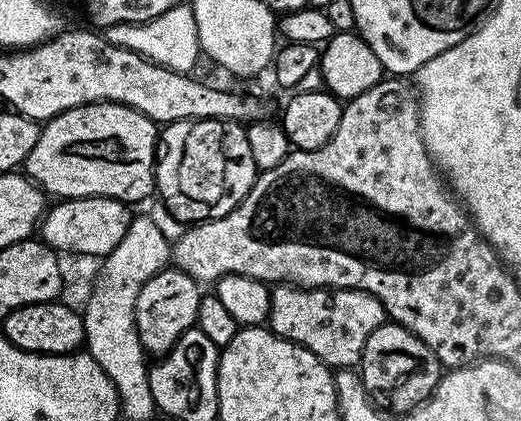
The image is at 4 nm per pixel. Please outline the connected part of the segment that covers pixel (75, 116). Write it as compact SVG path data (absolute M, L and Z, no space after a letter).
M113 101L79 105L46 122L40 130L34 151L30 151L22 169L45 194L52 196L53 193L56 199L109 197L125 203L144 201L156 189L156 129L157 122L128 105L119 105Z

